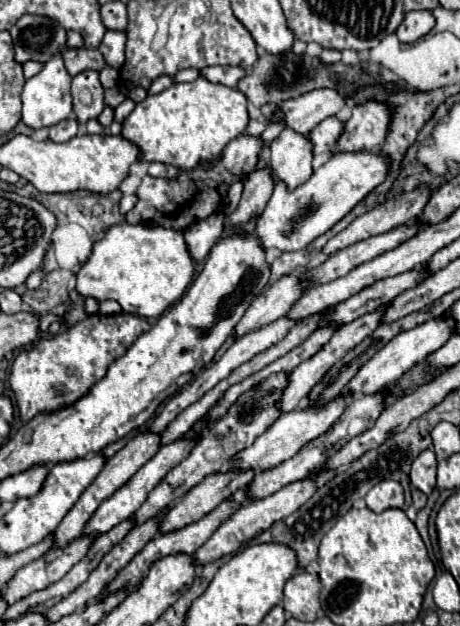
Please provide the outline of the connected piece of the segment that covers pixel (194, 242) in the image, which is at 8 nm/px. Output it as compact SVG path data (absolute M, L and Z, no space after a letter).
M217 212L213 216L209 216L207 220L201 220L201 222L195 222L193 226L189 226L183 236L185 236L185 244L187 244L187 250L193 258L195 264L201 264L209 250L213 248L215 240L223 234L223 214Z

